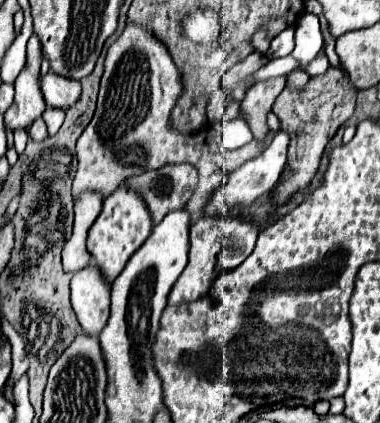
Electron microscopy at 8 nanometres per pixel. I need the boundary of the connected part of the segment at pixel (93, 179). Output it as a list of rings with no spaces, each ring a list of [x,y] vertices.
[[[127,26],[107,50],[97,110],[77,140],[79,166],[73,180],[73,198],[81,192],[99,192],[107,198],[129,176],[165,164],[189,162],[199,170],[201,142],[208,132],[187,136],[173,130],[169,122],[181,90],[181,74],[167,48],[147,30]]]

